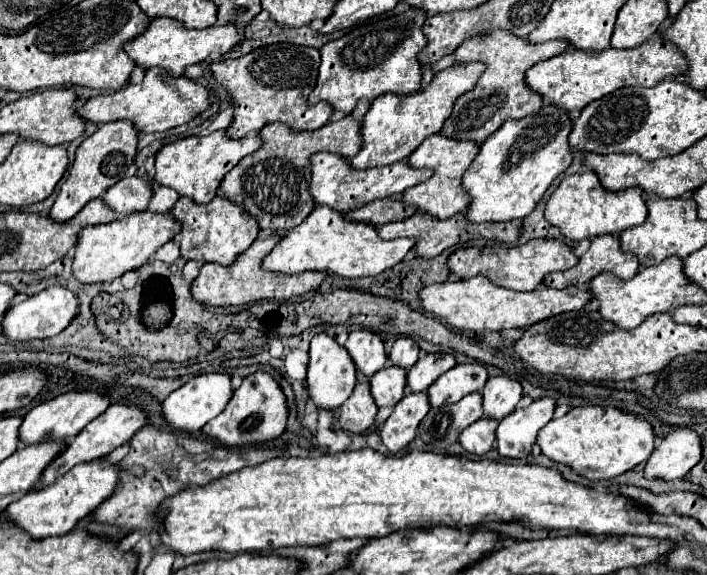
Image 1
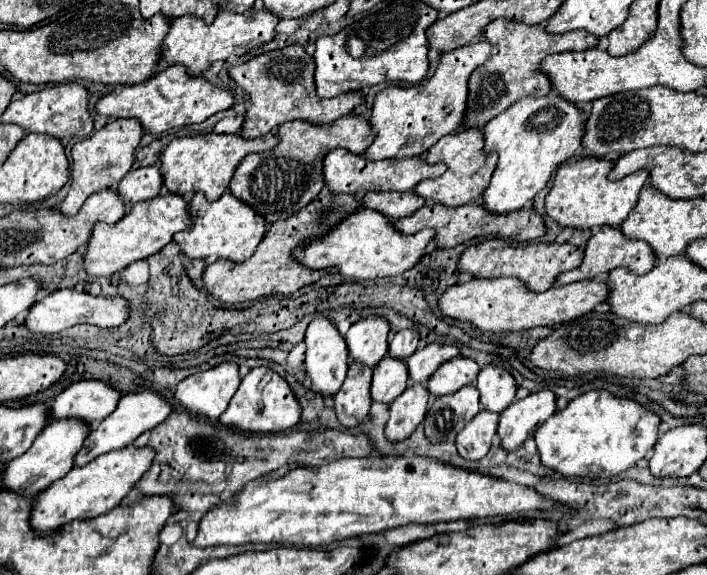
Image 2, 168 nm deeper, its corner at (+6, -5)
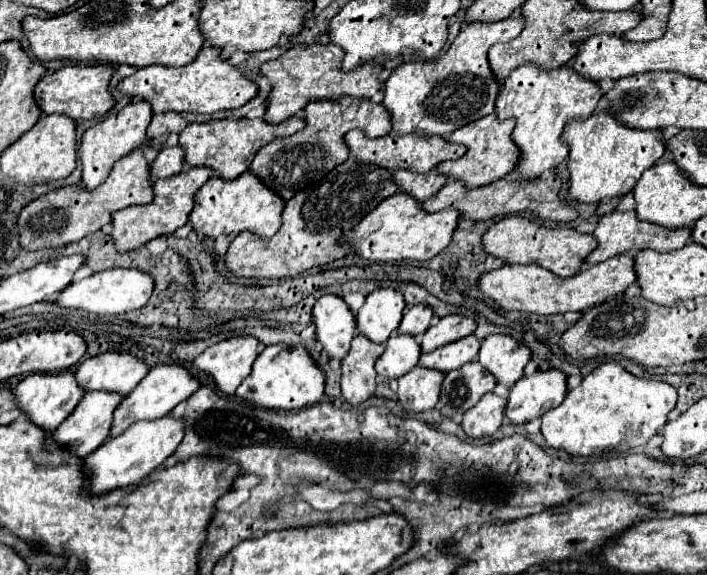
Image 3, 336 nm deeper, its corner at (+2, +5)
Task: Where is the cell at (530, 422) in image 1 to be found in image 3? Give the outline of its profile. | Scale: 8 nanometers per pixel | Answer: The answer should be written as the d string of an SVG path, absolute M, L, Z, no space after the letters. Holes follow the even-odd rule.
M560 370L536 372L528 378L520 378L510 388L506 416L512 424L526 424L550 408L562 404L566 396L566 376Z

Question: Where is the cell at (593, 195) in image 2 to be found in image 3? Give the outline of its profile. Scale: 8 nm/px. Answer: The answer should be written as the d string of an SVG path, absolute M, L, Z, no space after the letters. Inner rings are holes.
M606 112L592 114L584 122L570 122L562 134L564 144L570 148L568 154L568 198L592 204L606 198L616 198L628 194L636 180L648 170L656 160L662 158L664 142L660 140L660 130L632 130L620 126Z

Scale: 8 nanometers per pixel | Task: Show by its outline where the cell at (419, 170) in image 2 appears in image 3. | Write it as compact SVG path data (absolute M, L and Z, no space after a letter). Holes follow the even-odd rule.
M350 130L344 134L344 142L350 150L350 154L364 164L374 164L380 168L386 168L388 172L396 170L412 170L412 172L430 172L436 164L444 160L456 160L460 158L466 150L464 146L458 144L448 144L444 138L428 138L424 134L406 134L406 136L396 136L396 134L386 134L382 138L366 138L362 130Z

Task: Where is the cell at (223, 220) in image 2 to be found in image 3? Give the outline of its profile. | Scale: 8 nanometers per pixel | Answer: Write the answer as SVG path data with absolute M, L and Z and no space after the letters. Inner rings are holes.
M250 172L240 174L234 180L224 182L222 178L210 176L208 182L200 188L196 196L194 210L190 212L188 222L200 238L218 238L218 236L236 236L240 232L250 232L258 238L272 238L280 228L280 214L284 202L272 194L262 182L256 182L256 176Z

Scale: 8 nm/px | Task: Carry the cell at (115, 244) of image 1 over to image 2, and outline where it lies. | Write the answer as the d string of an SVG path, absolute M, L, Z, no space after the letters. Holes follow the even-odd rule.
M170 192L164 196L156 196L152 200L144 200L134 204L128 214L108 226L104 222L94 226L92 238L88 242L86 254L84 254L84 266L90 276L112 276L126 266L130 266L136 260L144 260L156 252L160 252L176 232L188 228L190 216L188 216L190 204L184 196L172 196Z

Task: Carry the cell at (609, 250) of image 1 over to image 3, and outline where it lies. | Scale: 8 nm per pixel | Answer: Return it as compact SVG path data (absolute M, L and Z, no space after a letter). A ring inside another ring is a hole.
M630 210L630 212L610 212L606 216L600 218L598 222L598 228L594 230L594 238L598 242L596 250L586 258L588 264L598 264L598 262L604 262L612 256L618 256L618 254L634 254L638 250L656 250L660 254L666 254L666 252L672 252L672 250L678 250L682 248L688 240L690 240L690 230L678 230L676 234L670 234L672 230L660 230L660 226L652 226L648 222L640 222L636 218L636 212Z

